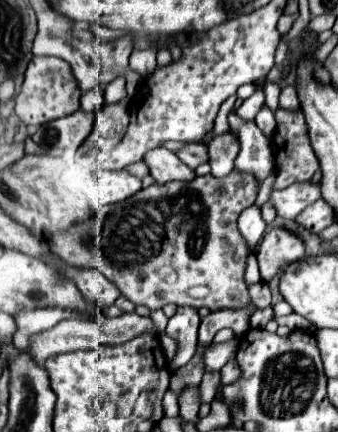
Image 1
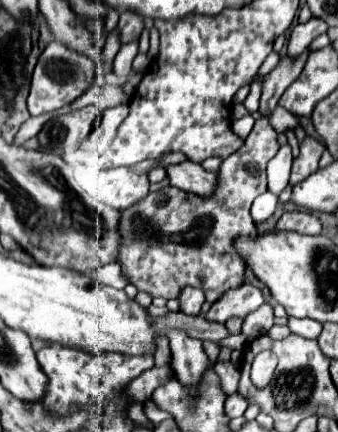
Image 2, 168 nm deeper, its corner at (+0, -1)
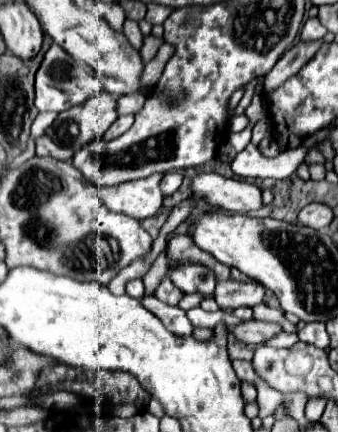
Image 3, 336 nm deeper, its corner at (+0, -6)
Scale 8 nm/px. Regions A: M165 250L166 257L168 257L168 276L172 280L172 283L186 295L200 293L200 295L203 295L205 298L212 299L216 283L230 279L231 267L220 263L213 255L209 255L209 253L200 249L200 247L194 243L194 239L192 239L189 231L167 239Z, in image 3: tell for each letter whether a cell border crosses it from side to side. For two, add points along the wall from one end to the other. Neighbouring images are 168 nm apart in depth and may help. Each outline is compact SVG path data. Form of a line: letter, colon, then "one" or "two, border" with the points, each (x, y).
A: two, border (169, 268), (181, 262), (195, 262), (206, 266), (217, 281)

